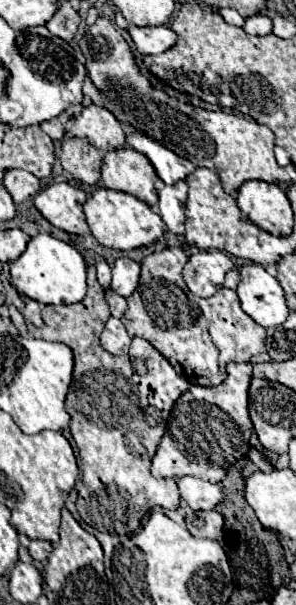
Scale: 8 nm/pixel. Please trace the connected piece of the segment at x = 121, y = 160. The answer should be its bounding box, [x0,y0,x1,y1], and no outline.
[101,147,159,207]

